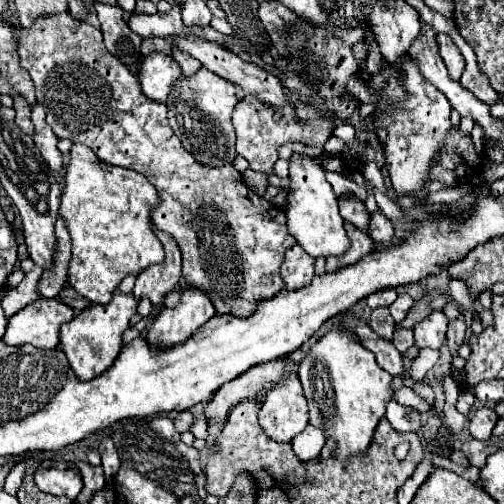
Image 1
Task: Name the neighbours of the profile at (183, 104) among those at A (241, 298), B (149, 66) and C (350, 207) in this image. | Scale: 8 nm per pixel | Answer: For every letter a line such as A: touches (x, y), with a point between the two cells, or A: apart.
A: touches (184, 146)
B: touches (173, 91)
C: apart

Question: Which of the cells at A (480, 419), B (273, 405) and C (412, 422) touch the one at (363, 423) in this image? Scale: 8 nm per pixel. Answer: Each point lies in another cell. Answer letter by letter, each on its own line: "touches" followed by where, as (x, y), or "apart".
A: apart
B: touches (304, 394)
C: touches (386, 407)

